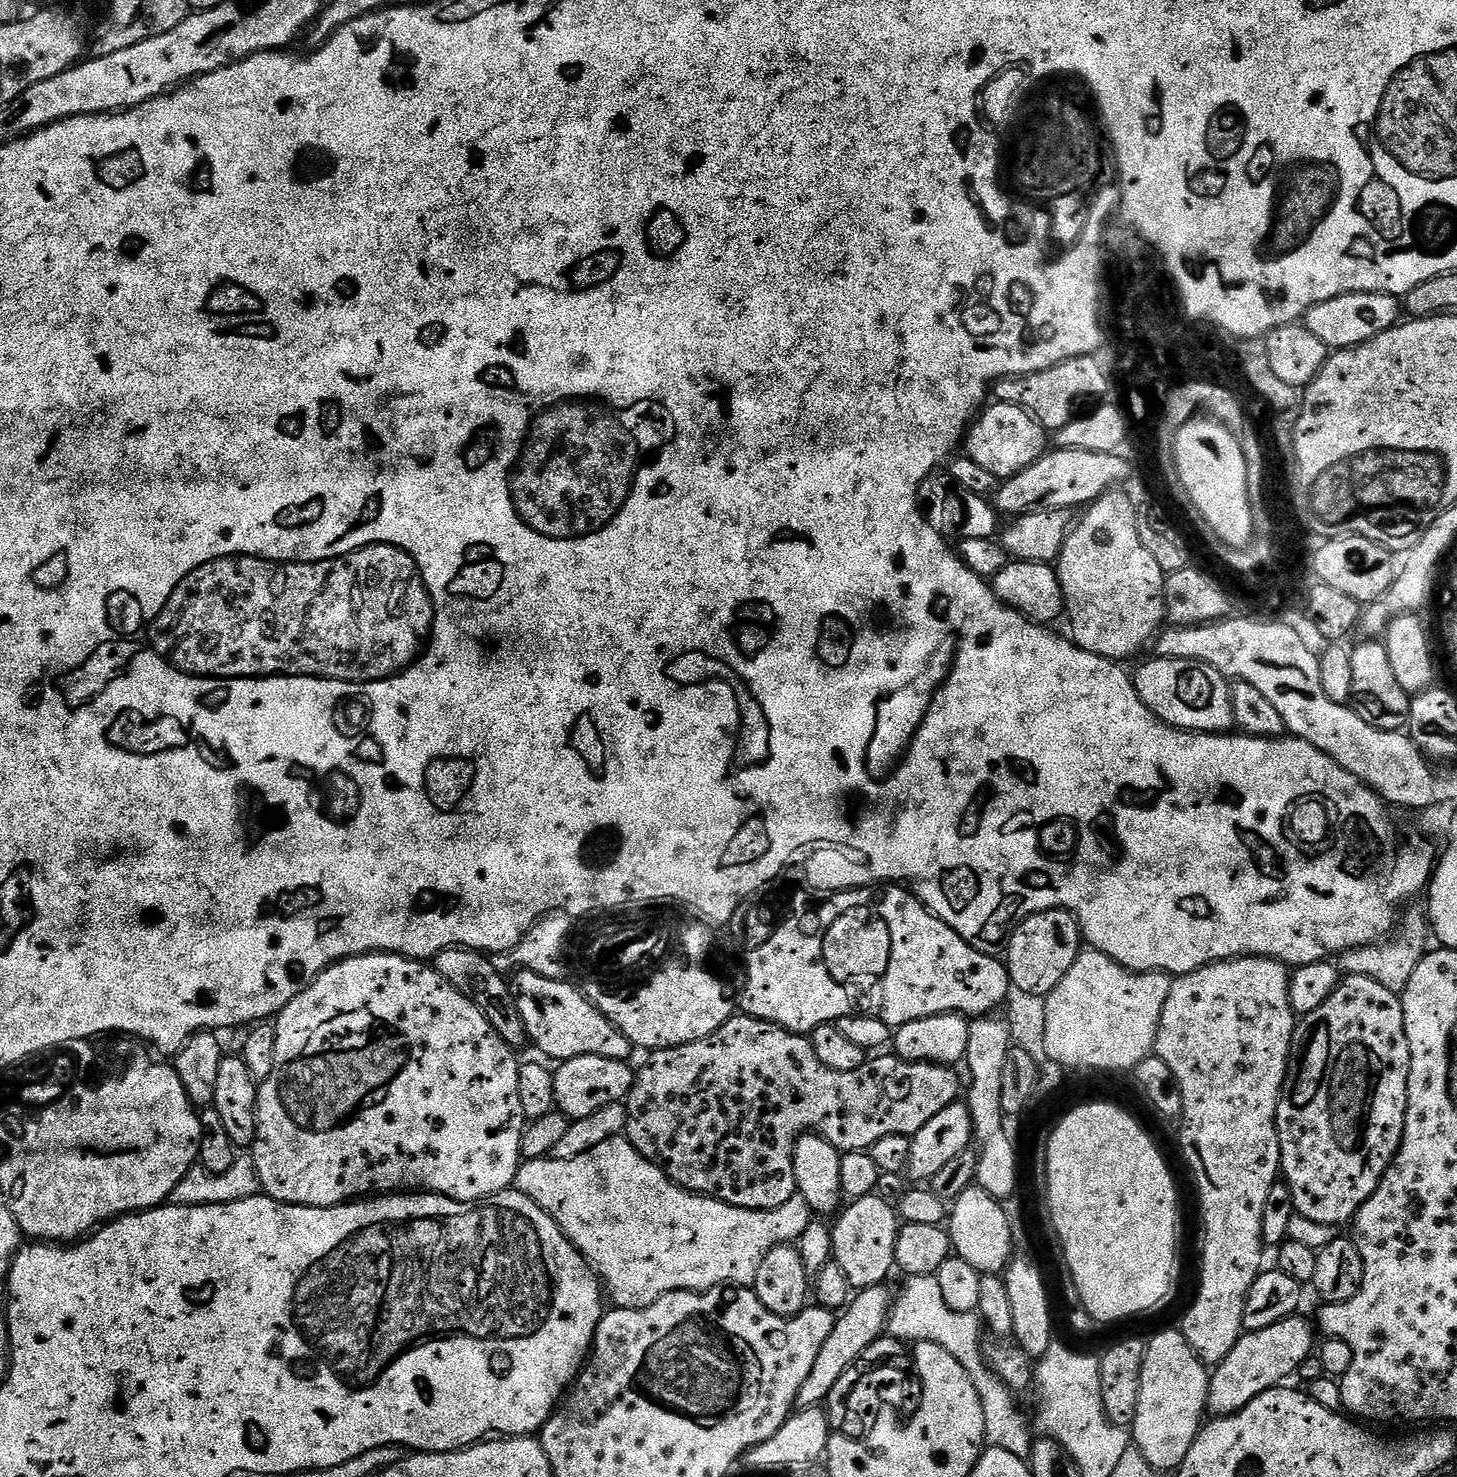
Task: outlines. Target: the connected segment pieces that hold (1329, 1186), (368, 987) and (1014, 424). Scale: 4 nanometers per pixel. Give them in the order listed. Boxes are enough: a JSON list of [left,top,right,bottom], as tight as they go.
[[1276,975,1410,1226],[250,952,526,1208],[962,402,1050,482]]

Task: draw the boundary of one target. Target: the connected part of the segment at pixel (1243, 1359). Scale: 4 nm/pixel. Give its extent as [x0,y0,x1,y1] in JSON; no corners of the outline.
[1207,1314,1318,1417]

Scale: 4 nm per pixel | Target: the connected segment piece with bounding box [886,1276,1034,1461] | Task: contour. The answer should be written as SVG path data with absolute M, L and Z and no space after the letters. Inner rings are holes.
M909 1276L903 1282L904 1289L895 1297L892 1315L888 1317L887 1335L911 1342L913 1345L934 1342L942 1346L942 1350L950 1350L950 1354L954 1354L954 1358L962 1362L962 1370L970 1374L970 1382L974 1382L974 1390L978 1390L980 1395L985 1445L998 1450L1007 1450L1020 1460L1027 1461L1032 1455L1033 1429L1030 1427L1029 1417L1027 1420L1020 1413L1020 1408L1016 1405L1017 1397L1012 1389L1006 1386L1006 1382L1002 1382L1002 1378L998 1378L998 1374L993 1368L989 1368L988 1361L984 1358L980 1338L986 1334L986 1325L980 1319L979 1312L958 1314L950 1310L950 1305L945 1301L935 1276Z

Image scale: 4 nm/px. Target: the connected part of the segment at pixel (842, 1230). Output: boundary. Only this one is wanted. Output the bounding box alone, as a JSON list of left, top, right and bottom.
[831,1194,902,1289]

